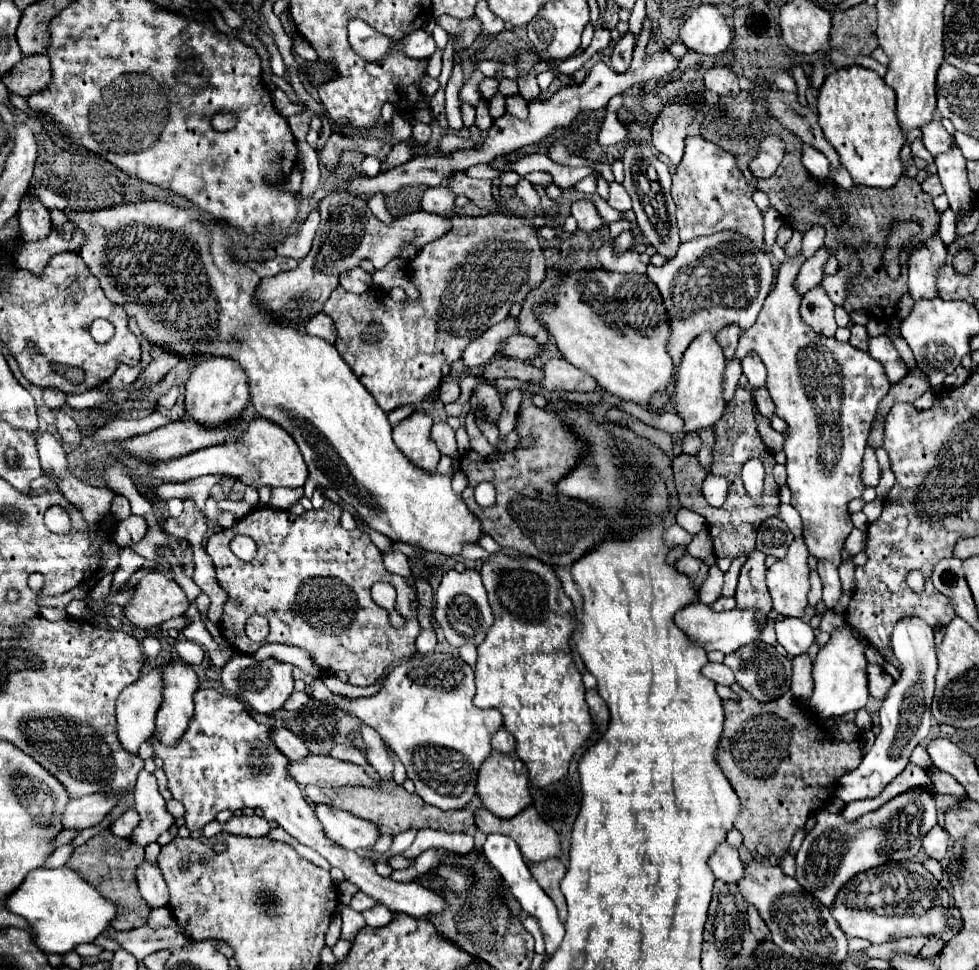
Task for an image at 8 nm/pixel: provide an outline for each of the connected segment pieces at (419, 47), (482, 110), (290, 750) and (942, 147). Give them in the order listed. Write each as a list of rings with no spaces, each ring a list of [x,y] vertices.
[[[415,30],[399,42],[399,50],[411,58],[429,58],[435,52],[435,40],[425,30]]]
[[[480,100],[476,106],[476,120],[475,123],[478,123],[478,127],[481,130],[488,130],[492,126],[493,118],[489,114],[488,104]]]
[[[271,728],[271,740],[289,760],[299,760],[309,754],[305,744],[287,728]]]
[[[935,118],[923,126],[921,138],[923,138],[925,148],[931,152],[931,156],[937,156],[941,152],[949,152],[951,144],[955,144],[955,138],[941,126],[939,118]]]

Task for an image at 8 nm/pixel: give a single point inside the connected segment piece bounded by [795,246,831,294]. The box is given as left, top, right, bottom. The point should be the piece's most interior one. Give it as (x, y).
(811, 272)

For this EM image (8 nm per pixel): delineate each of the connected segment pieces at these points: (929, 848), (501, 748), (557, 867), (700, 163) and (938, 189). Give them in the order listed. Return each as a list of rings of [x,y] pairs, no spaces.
[[[935,826],[927,832],[927,836],[923,838],[923,850],[927,852],[927,856],[943,862],[949,854],[949,834],[941,828],[941,826]]]
[[[497,730],[491,738],[491,746],[495,752],[501,752],[501,754],[513,754],[515,752],[515,738],[507,732],[507,730]]]
[[[545,860],[539,864],[531,864],[529,870],[531,870],[533,878],[539,882],[539,886],[545,890],[545,894],[557,906],[559,920],[565,922],[567,920],[567,904],[565,904],[565,896],[559,890],[559,882],[565,876],[565,864],[561,860]]]
[[[699,134],[687,136],[685,156],[673,170],[673,186],[671,186],[671,194],[677,204],[677,226],[681,242],[731,228],[743,232],[757,244],[757,248],[761,248],[763,218],[751,198],[753,190],[755,188],[745,182],[741,170],[737,168],[733,154],[725,152],[711,140],[703,140],[703,136]]]
[[[929,174],[929,176],[925,178],[925,182],[921,184],[921,188],[923,188],[927,194],[931,194],[931,196],[943,194],[943,186],[941,186],[941,180],[939,180],[937,174]]]

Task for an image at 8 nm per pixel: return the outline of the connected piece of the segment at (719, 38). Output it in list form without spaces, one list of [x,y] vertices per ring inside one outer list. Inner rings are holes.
[[[701,4],[679,28],[679,40],[701,54],[721,54],[731,42],[731,28],[713,4]]]

